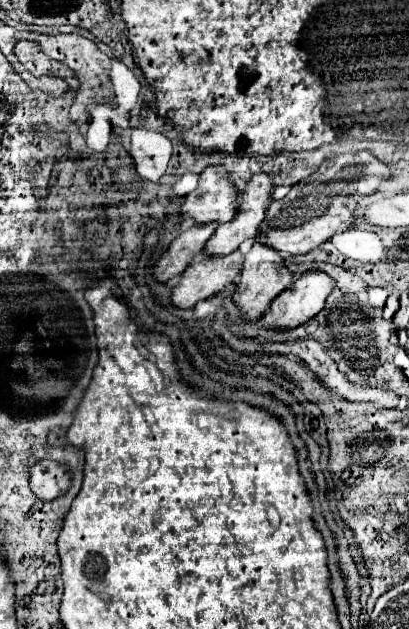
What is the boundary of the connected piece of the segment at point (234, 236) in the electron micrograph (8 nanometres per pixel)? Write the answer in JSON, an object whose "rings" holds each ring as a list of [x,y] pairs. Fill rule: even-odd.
{"rings":[[[265,173],[253,175],[237,197],[235,217],[213,231],[213,235],[205,243],[205,253],[211,257],[229,255],[239,249],[245,239],[253,239],[265,217],[267,205],[271,203],[271,193],[271,177]]]}

